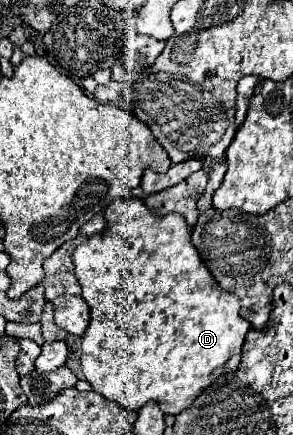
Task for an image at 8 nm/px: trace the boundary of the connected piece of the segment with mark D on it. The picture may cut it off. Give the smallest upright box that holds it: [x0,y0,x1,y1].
[71,196,251,414]

